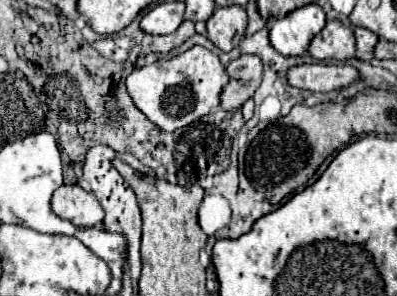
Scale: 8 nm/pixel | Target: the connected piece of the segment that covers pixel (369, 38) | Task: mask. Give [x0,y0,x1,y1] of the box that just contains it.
[355,27,379,53]

